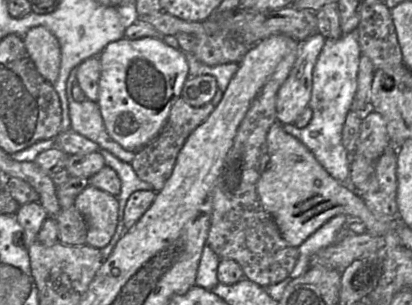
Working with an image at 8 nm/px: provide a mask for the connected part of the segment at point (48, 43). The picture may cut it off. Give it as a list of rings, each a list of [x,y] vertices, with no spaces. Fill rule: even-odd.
[[[36,26],[22,40],[37,71],[47,82],[53,84],[60,67],[60,46],[57,38],[45,27]]]

